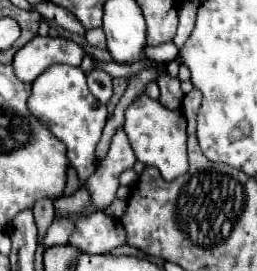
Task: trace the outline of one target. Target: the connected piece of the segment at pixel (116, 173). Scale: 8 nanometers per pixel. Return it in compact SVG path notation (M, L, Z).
M119 130L113 136L107 158L97 164L95 174L87 180L87 190L91 192L91 198L99 208L105 208L115 200L115 190L119 188L121 172L133 168L135 162L137 158L127 142L127 136L123 134L123 130Z

